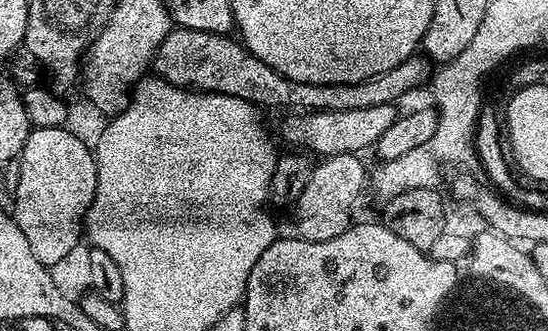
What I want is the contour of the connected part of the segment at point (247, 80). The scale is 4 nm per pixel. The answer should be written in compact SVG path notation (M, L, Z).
M173 27L158 47L154 58L154 73L155 76L163 77L172 85L183 89L234 95L265 110L268 108L325 113L326 111L355 111L361 107L396 105L403 93L412 93L415 89L422 88L427 81L429 84L433 80L434 65L427 56L413 55L398 63L398 67L390 67L390 71L382 71L382 75L374 75L358 83L337 85L298 83L294 79L286 79L286 75L262 63L262 59L258 59L249 49L244 48L235 36Z

